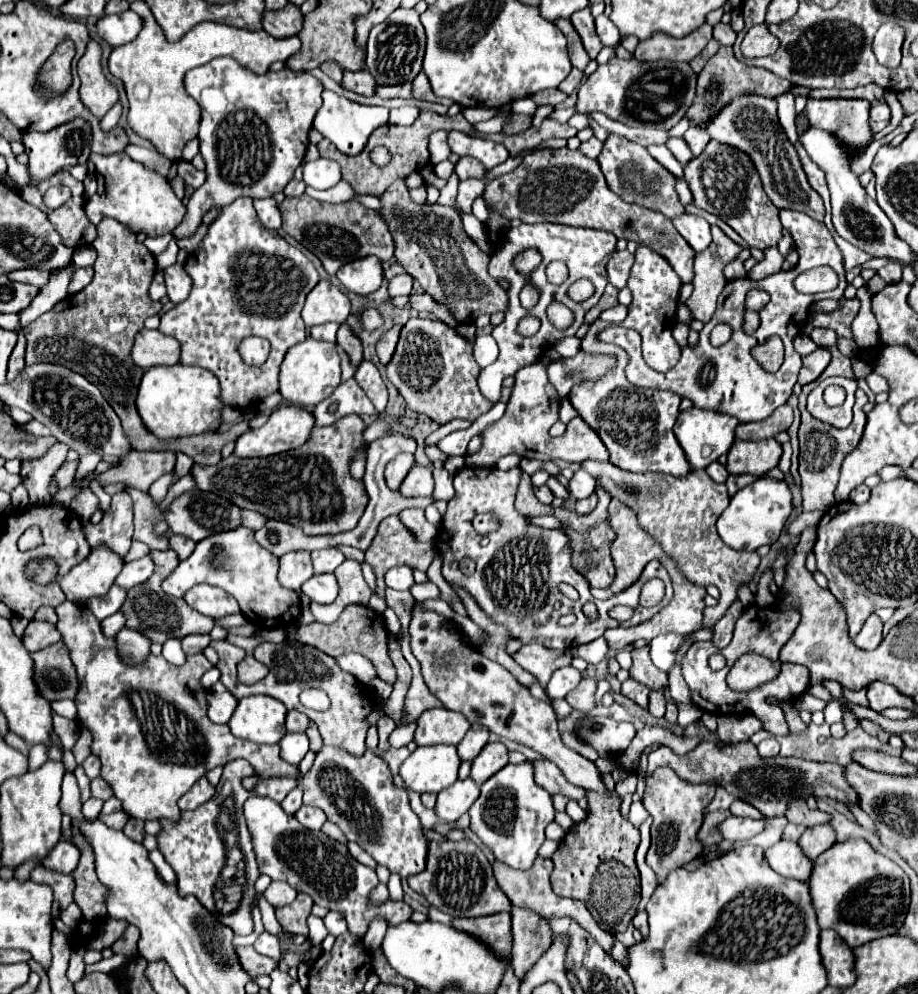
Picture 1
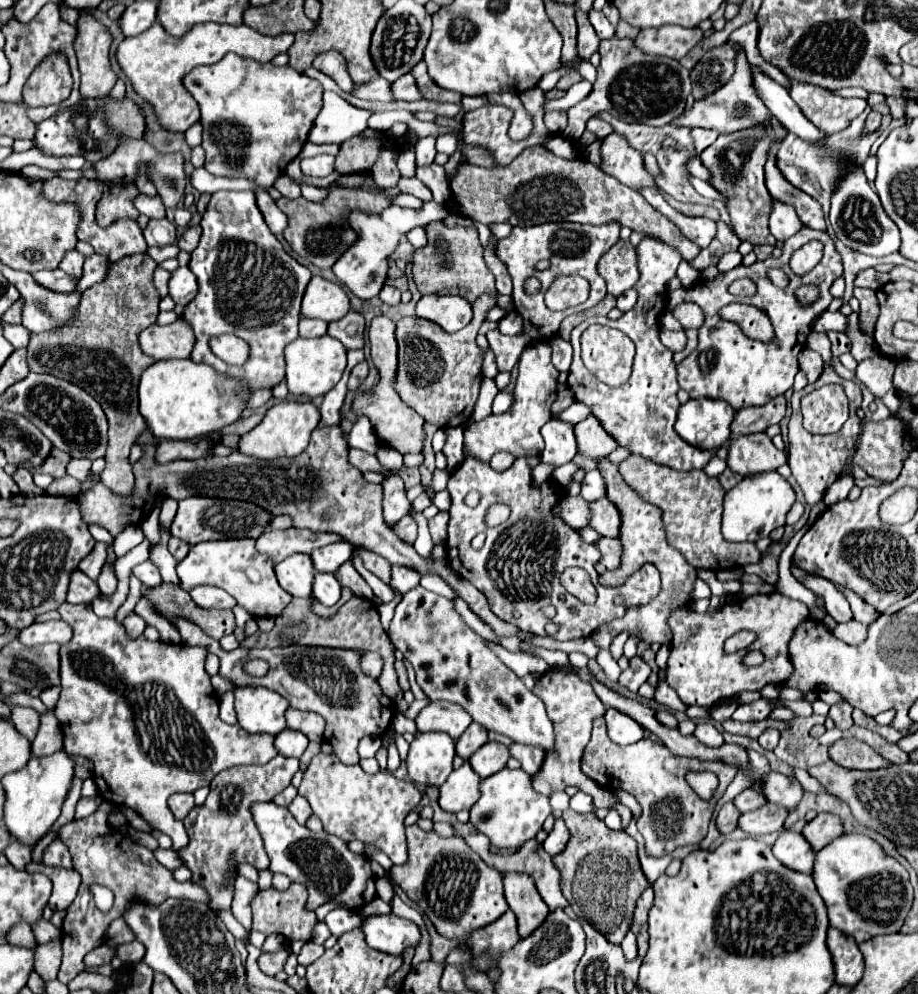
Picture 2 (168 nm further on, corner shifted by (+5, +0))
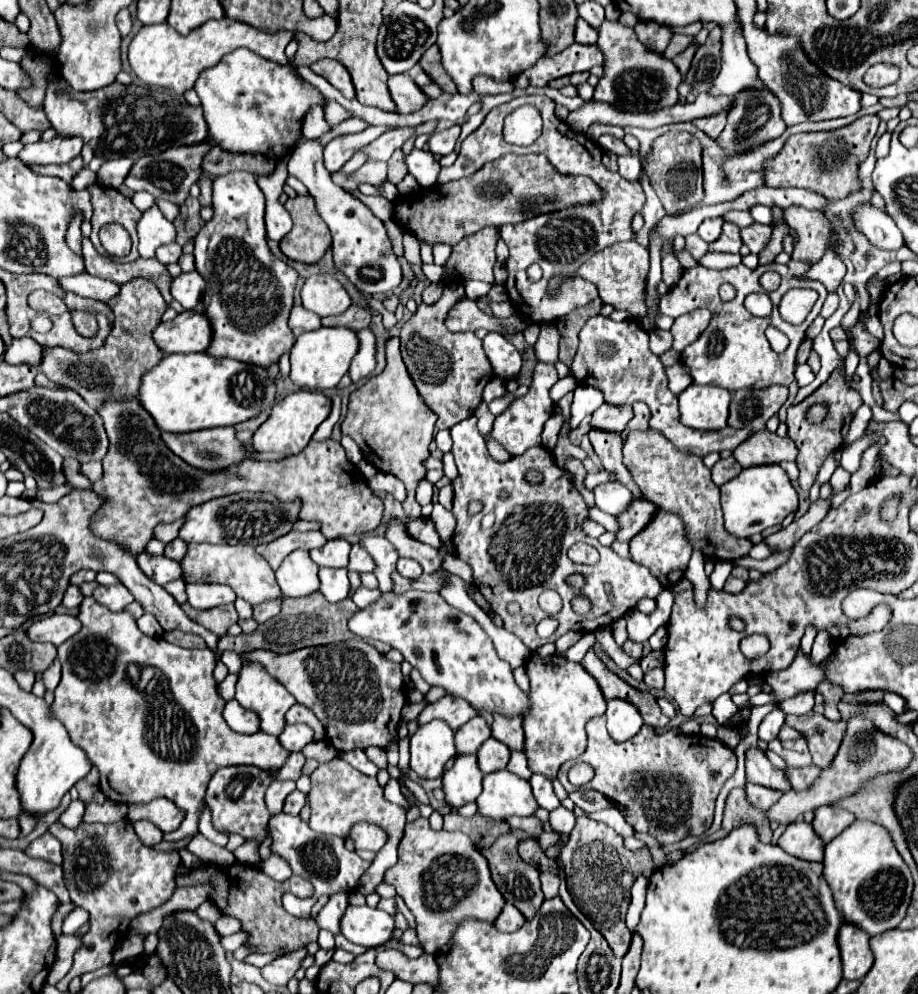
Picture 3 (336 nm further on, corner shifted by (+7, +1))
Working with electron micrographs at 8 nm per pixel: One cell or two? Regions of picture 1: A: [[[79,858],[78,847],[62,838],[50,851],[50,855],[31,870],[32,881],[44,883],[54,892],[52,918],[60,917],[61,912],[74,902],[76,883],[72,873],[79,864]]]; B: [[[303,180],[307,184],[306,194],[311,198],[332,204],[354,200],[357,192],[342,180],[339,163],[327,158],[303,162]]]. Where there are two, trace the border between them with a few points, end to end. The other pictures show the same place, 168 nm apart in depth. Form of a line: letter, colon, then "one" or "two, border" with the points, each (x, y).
A: two, border (40, 861), (47, 868), (71, 874)
B: two, border (342, 180), (326, 189), (307, 186)

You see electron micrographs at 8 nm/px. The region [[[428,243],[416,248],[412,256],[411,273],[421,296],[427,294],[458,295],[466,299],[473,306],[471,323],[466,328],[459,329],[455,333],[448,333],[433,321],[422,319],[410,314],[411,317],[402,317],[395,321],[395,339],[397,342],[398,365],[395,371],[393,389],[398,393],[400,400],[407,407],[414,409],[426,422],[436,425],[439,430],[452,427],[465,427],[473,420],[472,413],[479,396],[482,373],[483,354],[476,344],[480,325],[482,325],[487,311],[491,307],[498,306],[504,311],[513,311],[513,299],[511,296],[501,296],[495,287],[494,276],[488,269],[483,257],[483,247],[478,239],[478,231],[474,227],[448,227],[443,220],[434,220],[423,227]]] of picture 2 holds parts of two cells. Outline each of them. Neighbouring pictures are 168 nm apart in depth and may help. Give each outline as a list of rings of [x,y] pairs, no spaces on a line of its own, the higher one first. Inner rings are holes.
[[[434,220],[423,227],[428,243],[416,248],[412,256],[411,273],[421,296],[427,294],[458,295],[467,303],[475,306],[482,295],[495,296],[498,308],[513,311],[511,296],[501,296],[495,287],[494,276],[488,269],[483,257],[483,247],[478,239],[478,231],[474,227],[448,227],[443,220]]]
[[[482,295],[473,306],[471,323],[455,333],[448,333],[437,323],[413,314],[395,321],[398,365],[393,389],[407,407],[414,409],[426,422],[436,425],[439,430],[465,427],[473,420],[472,413],[483,378],[483,354],[476,339],[487,311],[494,306],[497,306],[495,296]]]

